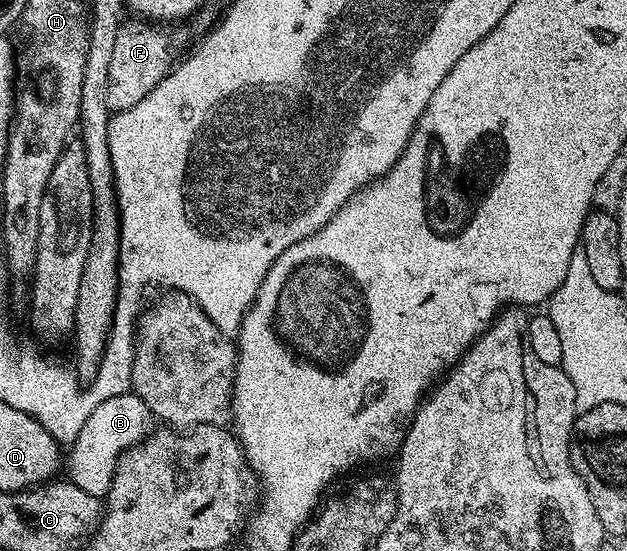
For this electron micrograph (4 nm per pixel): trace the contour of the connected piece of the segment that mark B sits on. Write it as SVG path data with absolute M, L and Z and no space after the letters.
M133 391L125 392L119 396L107 396L96 410L88 414L88 422L80 430L80 434L74 437L74 443L69 445L68 452L70 457L65 457L64 468L67 468L68 479L76 486L88 490L88 494L102 498L105 497L106 491L110 488L110 483L114 477L114 471L118 469L118 459L126 453L129 448L136 446L144 437L148 435L152 428L152 417L148 406L135 396Z

